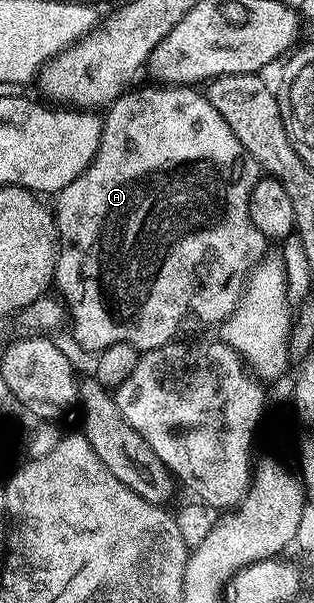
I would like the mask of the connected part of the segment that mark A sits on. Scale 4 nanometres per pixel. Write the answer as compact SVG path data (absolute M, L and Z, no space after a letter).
M190 85L154 86L158 87L142 87L139 91L127 89L109 104L105 112L107 115L102 119L102 136L94 160L88 165L88 169L84 169L84 173L80 173L80 177L76 177L76 181L69 183L56 195L58 263L54 267L54 283L56 289L58 287L62 293L60 297L68 310L69 320L71 317L74 321L75 341L91 353L103 351L108 349L108 345L117 343L132 345L139 353L151 351L171 342L177 336L174 334L185 325L186 319L199 319L202 323L221 325L236 309L251 271L267 254L268 240L252 221L250 212L250 198L260 178L260 168L252 153L248 153L248 149L240 145L240 137L236 137L228 121L224 121L224 117L220 117L220 113L212 109L201 90Z

